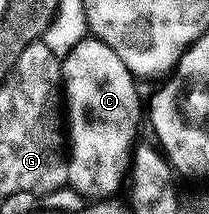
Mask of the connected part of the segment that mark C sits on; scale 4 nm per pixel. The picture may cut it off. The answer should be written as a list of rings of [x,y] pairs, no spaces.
[[[94,36],[85,37],[64,53],[61,78],[67,124],[71,129],[68,187],[86,198],[112,197],[120,190],[129,166],[129,136],[136,132],[141,120],[143,124],[143,98],[141,102],[137,93],[138,81],[123,58]]]

